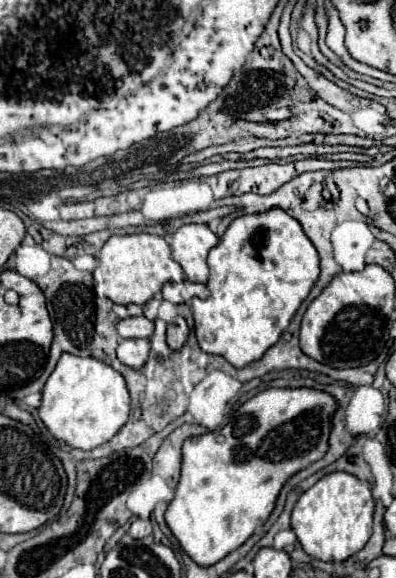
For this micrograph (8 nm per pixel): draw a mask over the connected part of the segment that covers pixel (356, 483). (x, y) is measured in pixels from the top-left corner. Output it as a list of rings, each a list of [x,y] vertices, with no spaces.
[[[335,471],[319,479],[299,497],[291,513],[291,527],[305,553],[321,561],[345,561],[353,553],[361,551],[369,541],[373,529],[373,511],[375,501],[369,483],[351,473]]]

